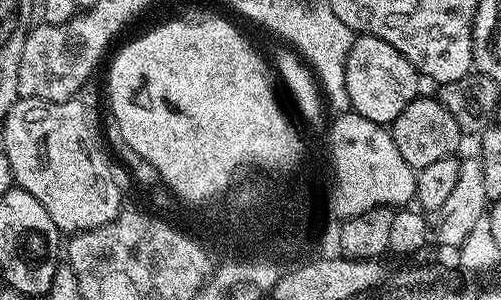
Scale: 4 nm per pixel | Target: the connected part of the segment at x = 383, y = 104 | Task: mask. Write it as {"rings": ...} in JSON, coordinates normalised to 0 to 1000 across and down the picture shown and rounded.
{"rings":[[[745,113],[707,123],[691,193],[691,300],[703,377],[743,407],[782,413],[796,373],[836,323],[832,270],[832,233],[796,170],[780,160],[772,133],[750,127]]]}

